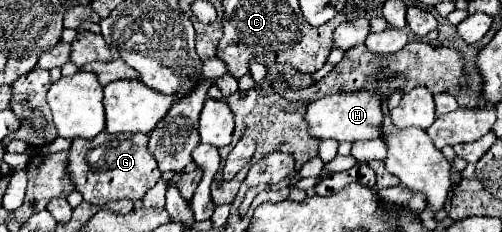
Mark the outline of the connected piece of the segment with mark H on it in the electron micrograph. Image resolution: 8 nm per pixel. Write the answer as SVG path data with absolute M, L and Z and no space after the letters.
M370 91L358 93L336 93L324 99L318 99L308 105L304 113L306 129L316 139L336 139L336 141L368 141L380 137L382 109L380 97Z

